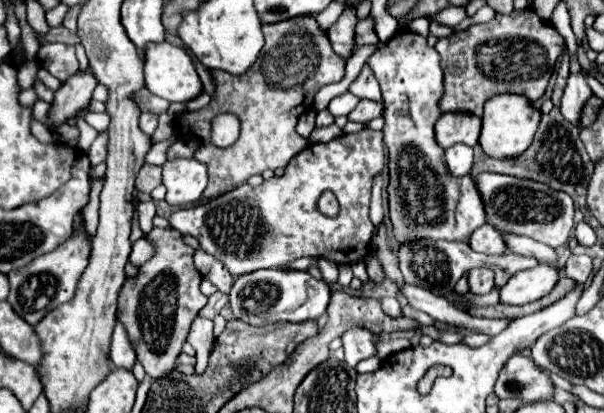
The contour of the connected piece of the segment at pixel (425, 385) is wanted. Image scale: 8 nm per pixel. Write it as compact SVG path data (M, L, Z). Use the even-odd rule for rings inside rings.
M445 368L429 370L429 372L419 380L419 384L417 384L419 392L421 392L421 394L427 394L427 392L431 390L431 386L433 386L433 380L435 380L435 378L439 378L439 376L449 376L449 374L451 374L451 370L445 370Z

